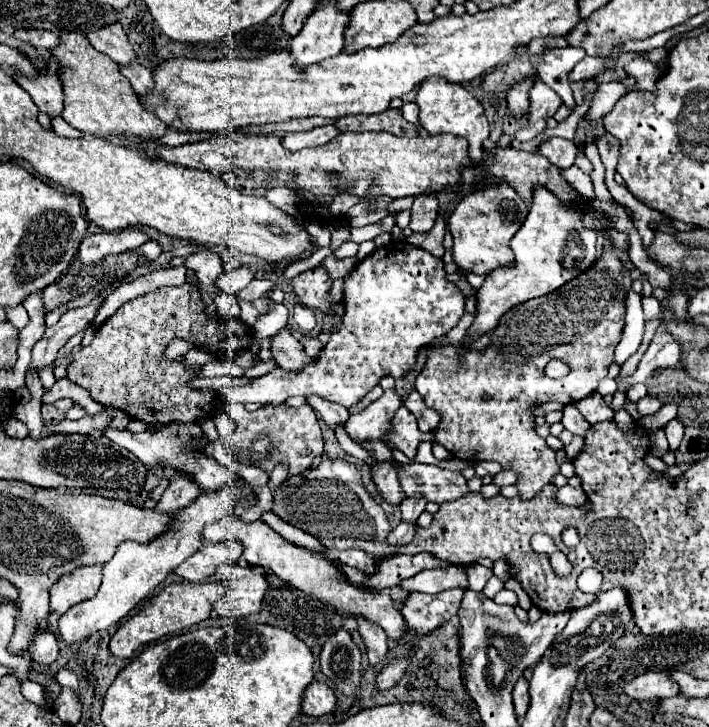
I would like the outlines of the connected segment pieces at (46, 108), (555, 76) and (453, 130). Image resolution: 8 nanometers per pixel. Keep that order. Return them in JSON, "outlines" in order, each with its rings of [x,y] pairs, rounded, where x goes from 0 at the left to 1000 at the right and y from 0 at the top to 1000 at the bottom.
{"outlines":[[[[18,96],[18,107],[24,110],[24,116],[32,124],[41,127],[41,132],[47,135],[52,149],[58,154],[69,157],[69,162],[89,157],[89,116],[83,113],[80,102],[63,99],[44,110],[44,107],[35,107]]],[[[797,63],[788,69],[769,69],[766,74],[752,74],[749,88],[755,91],[760,110],[769,113],[774,121],[780,121],[791,132],[794,143],[808,149],[811,138],[808,138],[800,102],[822,80],[825,80],[825,69],[817,69],[811,63]]],[[[608,105],[605,110],[599,110],[594,116],[585,140],[591,146],[591,171],[602,184],[614,187],[614,184],[633,182],[642,187],[653,187],[661,195],[661,217],[667,223],[681,220],[681,212],[684,212],[681,195],[690,190],[690,171],[687,171],[687,162],[681,157],[681,146],[661,124],[656,124],[647,116],[630,113],[625,107]]]]}

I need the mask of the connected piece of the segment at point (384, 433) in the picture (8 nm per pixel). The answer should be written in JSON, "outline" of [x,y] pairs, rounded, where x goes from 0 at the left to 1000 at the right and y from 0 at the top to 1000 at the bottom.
{"outline":[[[543,536],[540,545],[523,553],[512,567],[495,569],[487,580],[487,594],[504,611],[520,605],[543,605],[551,597],[551,575],[566,558],[566,542],[560,536]]]}

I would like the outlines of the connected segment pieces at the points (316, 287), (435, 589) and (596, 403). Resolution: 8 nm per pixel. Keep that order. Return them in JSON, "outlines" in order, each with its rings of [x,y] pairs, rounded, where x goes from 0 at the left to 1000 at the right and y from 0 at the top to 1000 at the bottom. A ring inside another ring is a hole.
{"outlines":[[[[456,366],[425,374],[422,380],[413,382],[410,391],[413,391],[416,404],[430,421],[436,421],[439,426],[453,426],[453,429],[464,426],[467,385]]],[[[650,779],[602,783],[566,799],[564,806],[574,813],[616,817],[636,809],[645,809],[645,806],[659,806],[659,790]]],[[[836,539],[831,545],[825,545],[822,550],[811,553],[811,558],[817,561],[817,567],[834,578],[834,583],[845,583],[845,580],[853,580],[853,578],[862,578],[865,575],[865,564],[850,553],[848,542],[845,539]]]]}

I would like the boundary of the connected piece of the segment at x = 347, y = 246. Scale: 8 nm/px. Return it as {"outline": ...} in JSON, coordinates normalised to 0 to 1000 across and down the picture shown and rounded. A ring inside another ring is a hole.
{"outline":[[[489,330],[489,333],[484,333],[484,336],[471,345],[471,349],[477,355],[499,354],[501,349],[504,349],[504,344],[506,344],[506,338],[504,338],[501,333]]]}

